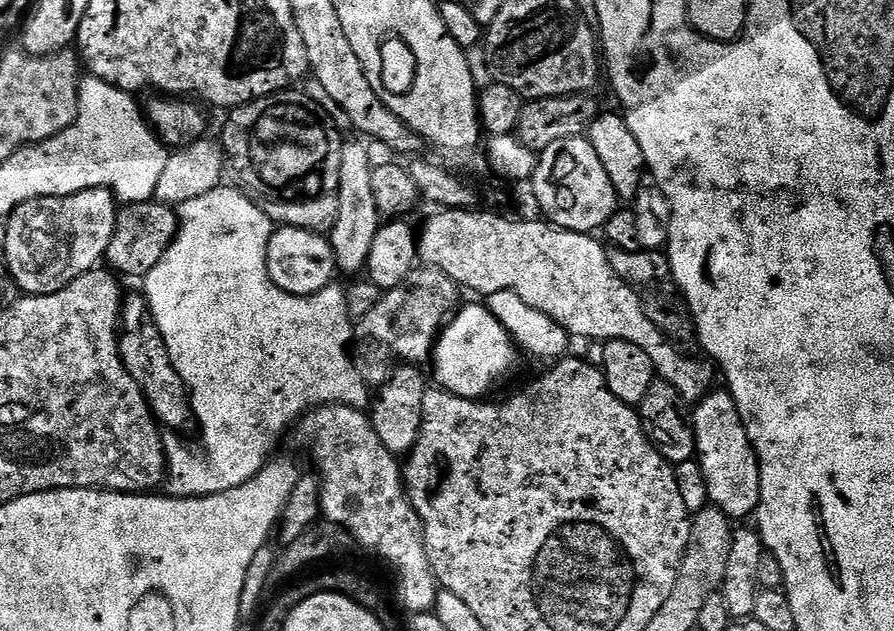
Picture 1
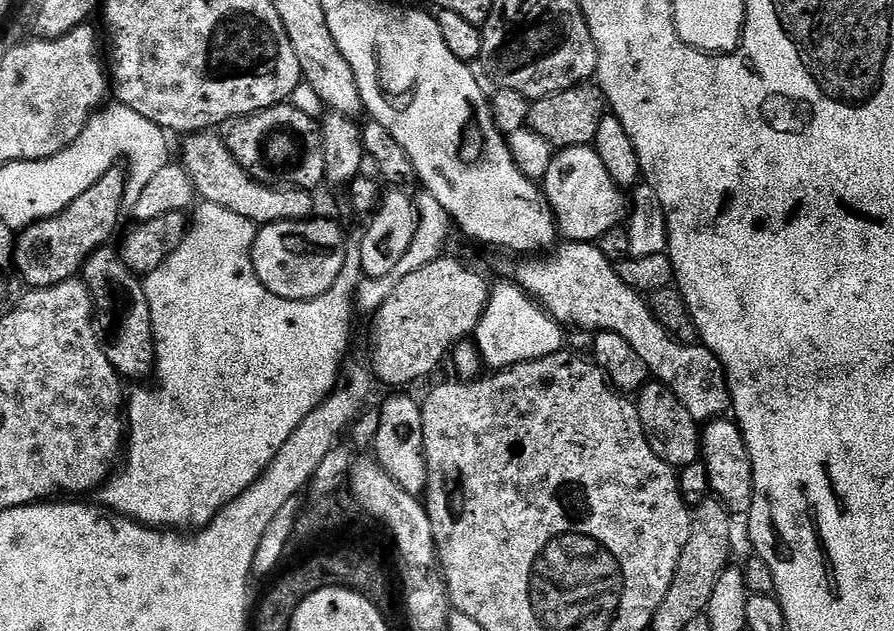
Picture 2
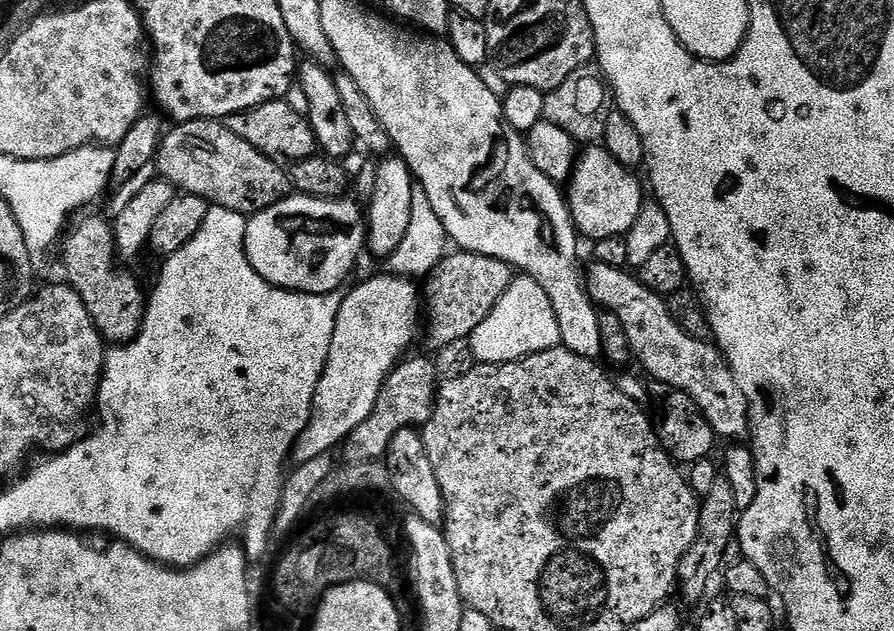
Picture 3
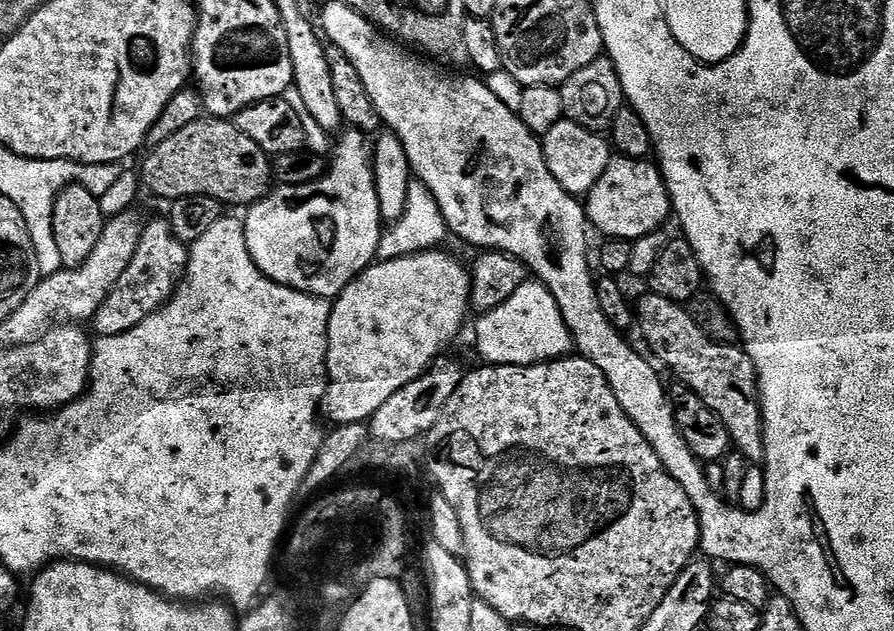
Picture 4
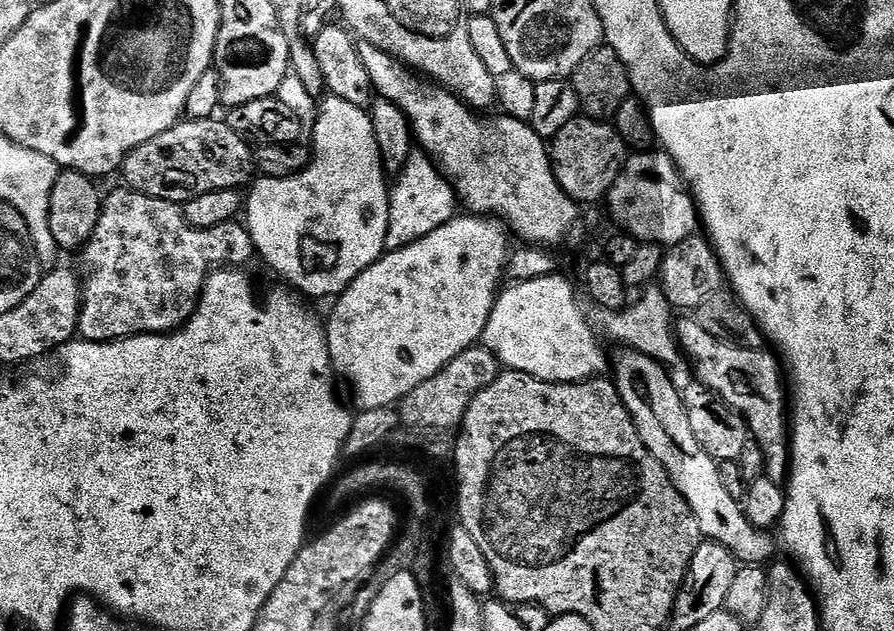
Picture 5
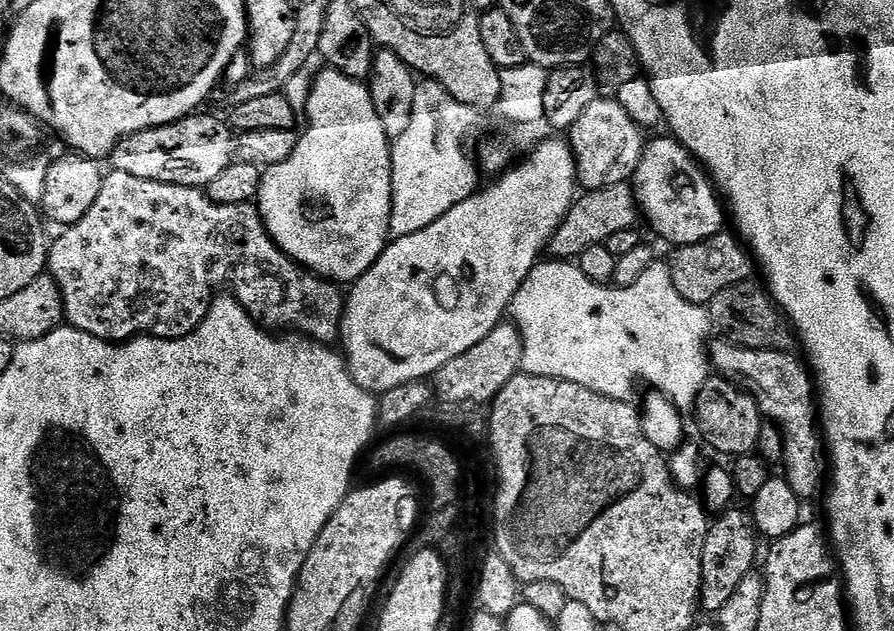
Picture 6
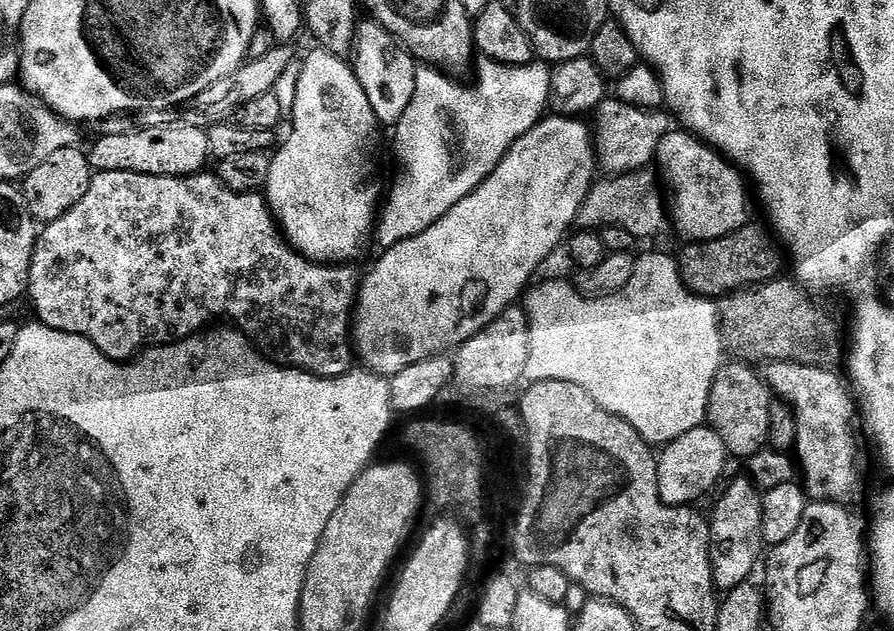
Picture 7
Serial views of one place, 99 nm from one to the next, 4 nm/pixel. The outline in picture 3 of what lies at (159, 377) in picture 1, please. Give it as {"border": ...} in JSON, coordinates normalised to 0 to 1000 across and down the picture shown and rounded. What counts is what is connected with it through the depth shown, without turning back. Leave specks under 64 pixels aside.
{"border":[[[98,342],[83,355],[69,380],[75,448],[92,472],[105,517],[112,525],[113,540],[125,548],[144,545],[157,528],[161,509],[163,456],[161,463],[160,453],[141,426],[130,425],[130,369],[122,350],[120,355],[112,342]]]}

